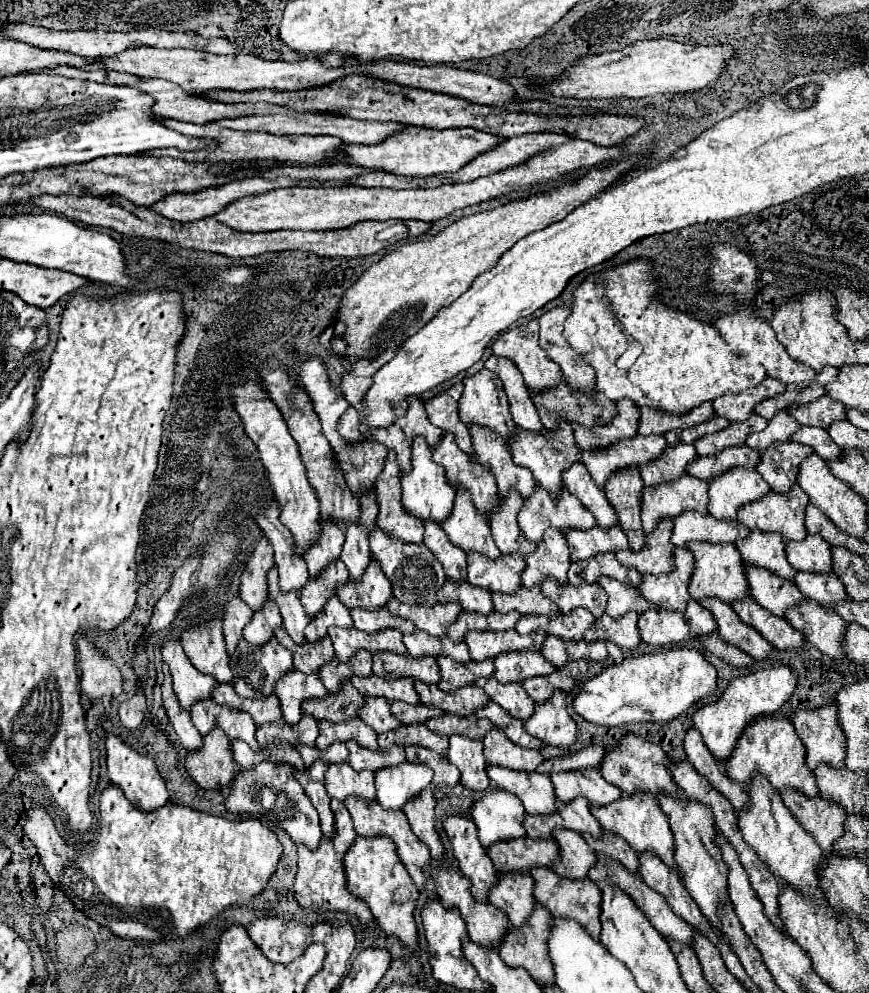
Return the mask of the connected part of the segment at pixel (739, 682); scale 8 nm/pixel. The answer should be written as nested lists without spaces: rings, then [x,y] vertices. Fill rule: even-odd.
[[[774,664],[772,668],[734,678],[728,684],[728,688],[724,690],[724,694],[720,696],[718,702],[706,704],[700,710],[696,710],[696,714],[692,716],[694,726],[704,736],[704,744],[710,748],[714,758],[722,760],[722,762],[726,758],[730,758],[730,754],[734,750],[734,744],[736,744],[738,736],[742,734],[742,730],[754,718],[758,718],[762,714],[778,712],[782,708],[782,704],[786,704],[786,700],[794,694],[796,682],[798,682],[798,676],[794,676],[792,668],[788,668],[786,664]]]

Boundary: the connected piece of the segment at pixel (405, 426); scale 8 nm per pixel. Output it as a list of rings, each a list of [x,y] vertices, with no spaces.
[[[410,398],[408,400],[408,408],[406,408],[406,414],[400,416],[398,420],[394,420],[406,434],[408,440],[414,440],[414,436],[424,436],[426,442],[434,448],[438,442],[440,442],[440,436],[442,436],[442,430],[436,428],[434,424],[430,424],[428,416],[426,416],[426,410],[424,410],[424,404],[422,400],[414,400]]]

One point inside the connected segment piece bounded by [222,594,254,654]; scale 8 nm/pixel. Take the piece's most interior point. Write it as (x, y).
(236, 615)

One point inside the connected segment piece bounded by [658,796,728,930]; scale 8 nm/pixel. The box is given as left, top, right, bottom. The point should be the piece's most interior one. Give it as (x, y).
(703, 871)

